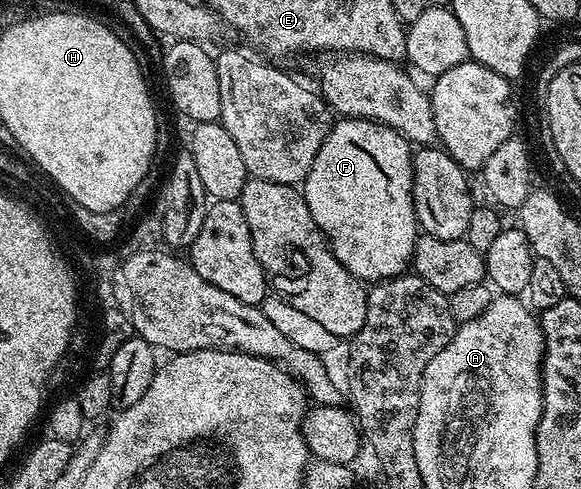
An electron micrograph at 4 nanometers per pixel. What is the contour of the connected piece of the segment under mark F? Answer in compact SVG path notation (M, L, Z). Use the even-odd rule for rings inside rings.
M343 117L332 126L331 131L321 145L321 149L317 149L317 161L313 161L313 169L309 169L307 178L301 184L303 200L309 205L309 213L313 213L313 221L317 221L317 225L323 231L323 237L326 239L327 244L331 246L331 252L335 254L337 261L341 261L341 265L345 265L345 269L349 269L349 273L353 273L368 284L374 285L380 279L391 279L394 275L404 274L408 270L415 254L417 220L415 218L415 202L411 192L413 189L412 158L412 144L408 142L401 132L373 120Z

